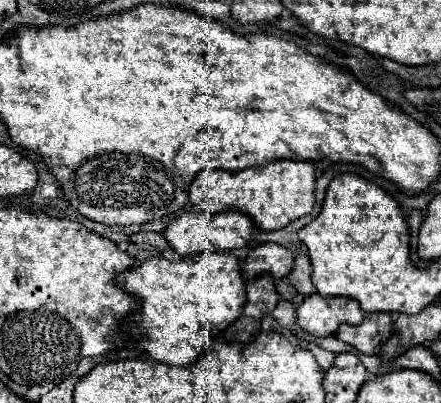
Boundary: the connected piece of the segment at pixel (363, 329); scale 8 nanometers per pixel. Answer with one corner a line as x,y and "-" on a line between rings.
367,312
367,314
365,314
365,320
363,320
361,324
357,324
357,326
341,324
339,330
337,330
337,336
339,336
343,342
355,346
355,348
357,348
359,352
363,352
363,354
377,354
379,348
381,348
381,344
393,334
393,326
395,326
395,324
393,324
393,316
391,316
389,312

